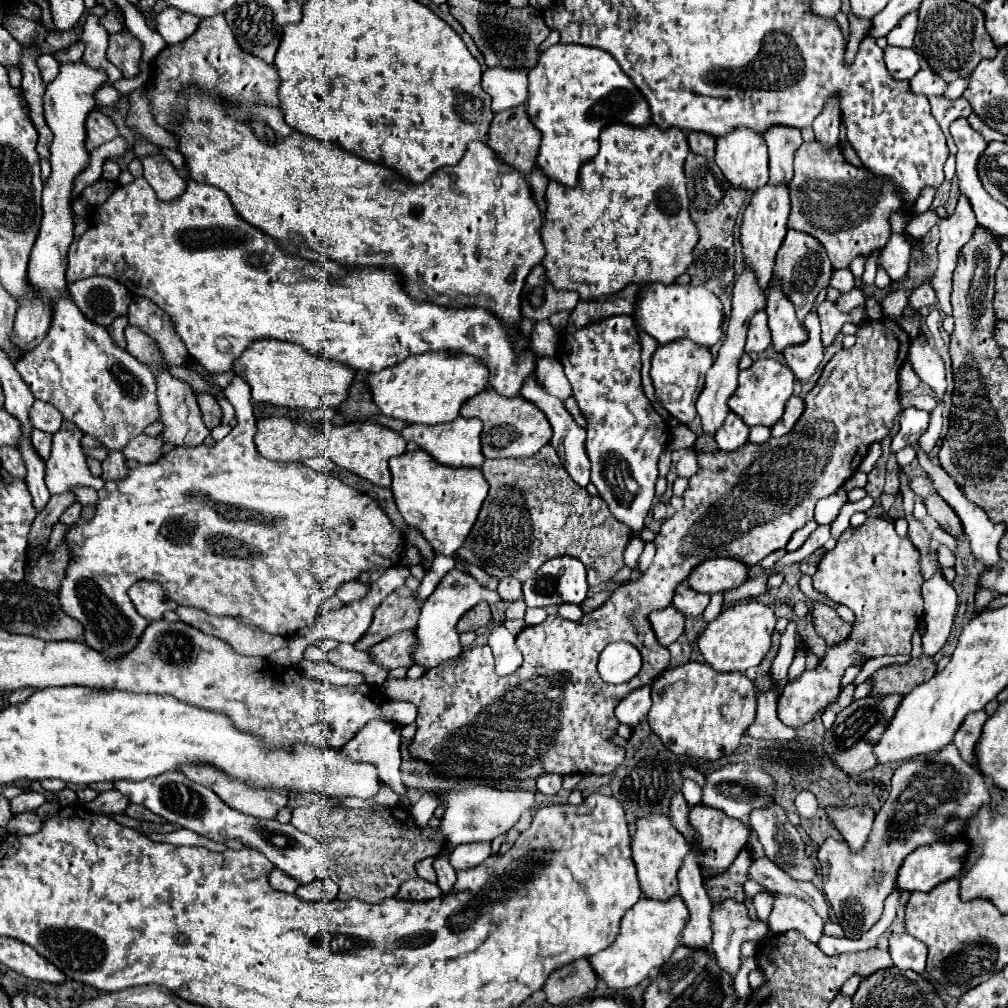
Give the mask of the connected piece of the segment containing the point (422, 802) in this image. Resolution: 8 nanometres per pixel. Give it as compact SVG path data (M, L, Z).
M418 794L410 808L415 823L421 827L427 826L438 805L438 799L431 797L429 794Z

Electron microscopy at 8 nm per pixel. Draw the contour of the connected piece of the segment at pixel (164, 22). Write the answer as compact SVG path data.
M166 7L156 17L156 29L168 45L174 45L174 43L182 43L184 39L188 39L198 29L198 21L200 19L196 15L188 15L172 7Z

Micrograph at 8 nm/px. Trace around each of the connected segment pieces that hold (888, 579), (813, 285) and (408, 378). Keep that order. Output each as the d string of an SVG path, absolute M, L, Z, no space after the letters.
M868 517L864 525L850 527L840 535L836 547L822 557L818 571L814 573L814 589L826 595L828 599L832 599L834 603L850 607L852 613L856 615L856 621L852 625L852 633L848 635L848 639L844 639L844 643L828 647L826 655L820 659L820 663L814 669L806 669L798 679L786 685L786 689L778 699L778 717L782 719L784 725L802 727L810 719L814 719L822 709L836 703L842 691L842 675L850 665L856 665L860 661L864 663L866 659L882 657L882 655L910 655L912 635L918 627L918 619L922 619L924 613L924 603L920 595L922 583L924 579L920 571L920 551L914 547L914 543L908 537L900 537L894 531L894 523L880 517L878 519Z
M788 231L778 255L776 255L776 267L774 267L774 277L784 281L784 293L788 295L788 299L794 303L796 307L796 315L800 319L800 323L804 323L806 315L812 309L812 303L816 299L816 295L828 287L828 281L832 277L832 265L830 259L824 251L824 247L820 247L818 239L812 239L812 235L804 233L804 231Z
M436 351L414 355L404 359L404 363L398 363L396 367L370 373L366 377L366 383L382 415L404 421L408 425L438 425L456 419L460 405L488 387L488 369L484 363L480 363L480 359L472 355L456 351Z

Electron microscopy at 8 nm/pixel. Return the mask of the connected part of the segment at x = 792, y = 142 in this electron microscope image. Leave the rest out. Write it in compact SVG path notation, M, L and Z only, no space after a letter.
M772 127L764 133L768 153L770 153L770 181L772 185L788 183L794 175L792 171L792 159L796 149L802 145L800 131L794 127Z

